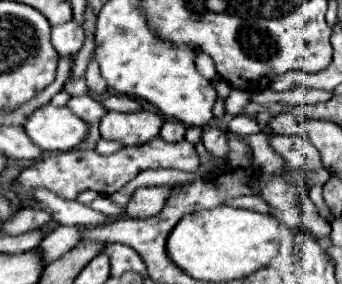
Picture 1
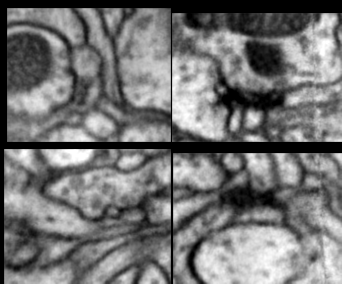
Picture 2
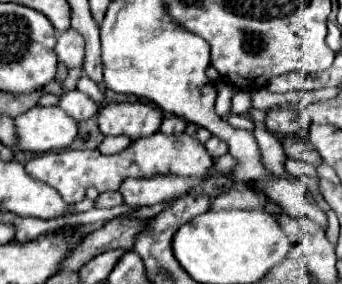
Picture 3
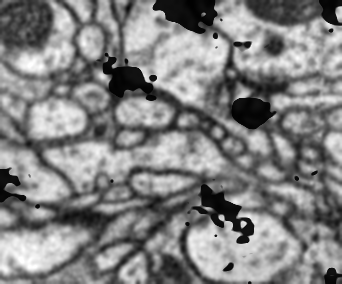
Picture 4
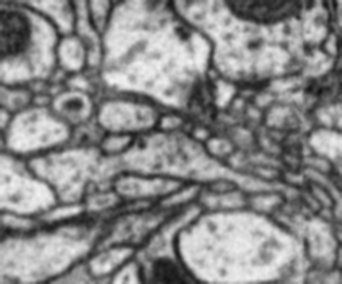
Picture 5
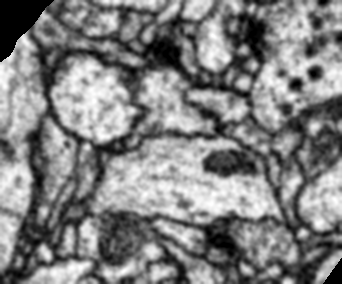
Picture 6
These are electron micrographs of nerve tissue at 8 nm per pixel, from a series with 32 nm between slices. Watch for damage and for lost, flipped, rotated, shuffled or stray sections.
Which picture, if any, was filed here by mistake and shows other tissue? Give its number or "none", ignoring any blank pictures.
6

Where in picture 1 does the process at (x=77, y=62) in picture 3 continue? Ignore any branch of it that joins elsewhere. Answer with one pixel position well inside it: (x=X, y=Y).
(x=68, y=39)

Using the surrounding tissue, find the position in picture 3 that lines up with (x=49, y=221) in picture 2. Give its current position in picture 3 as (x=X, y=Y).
(x=29, y=202)

